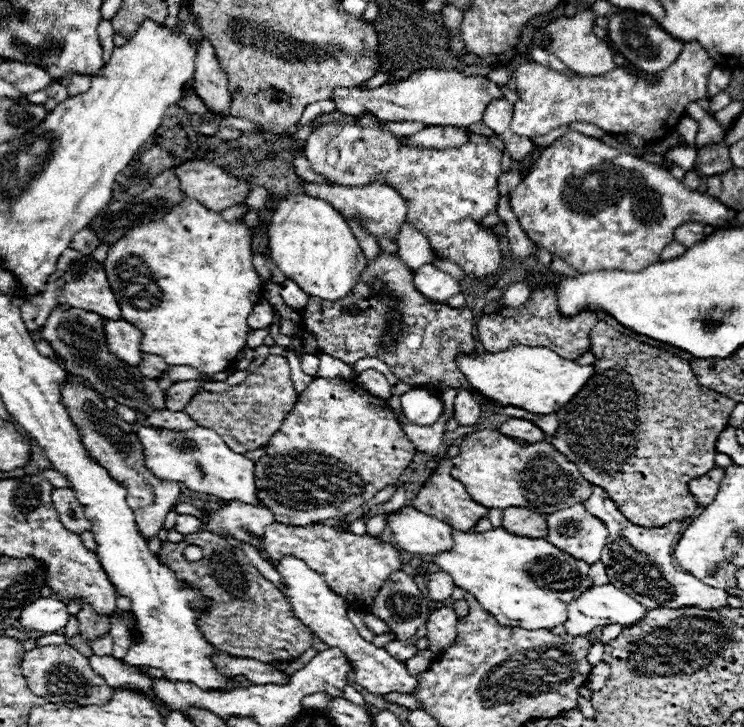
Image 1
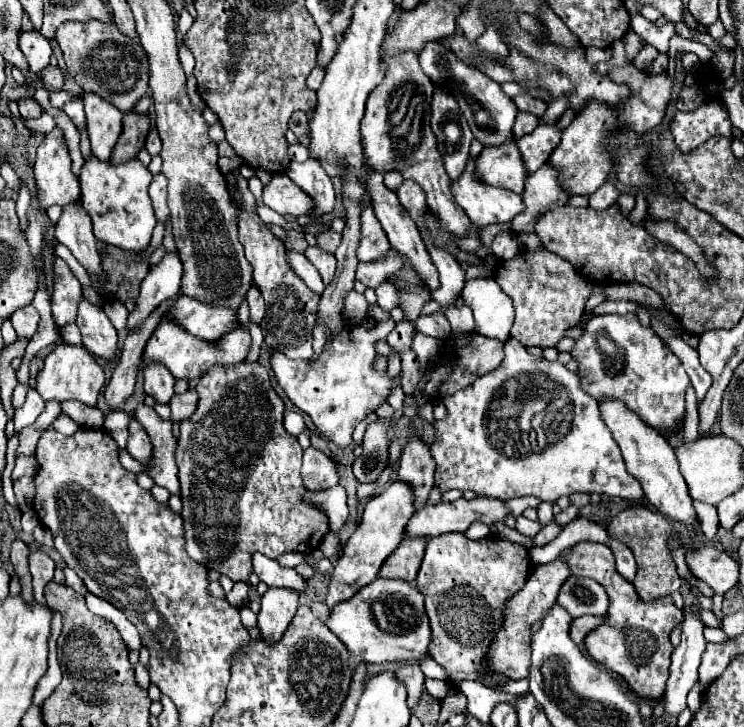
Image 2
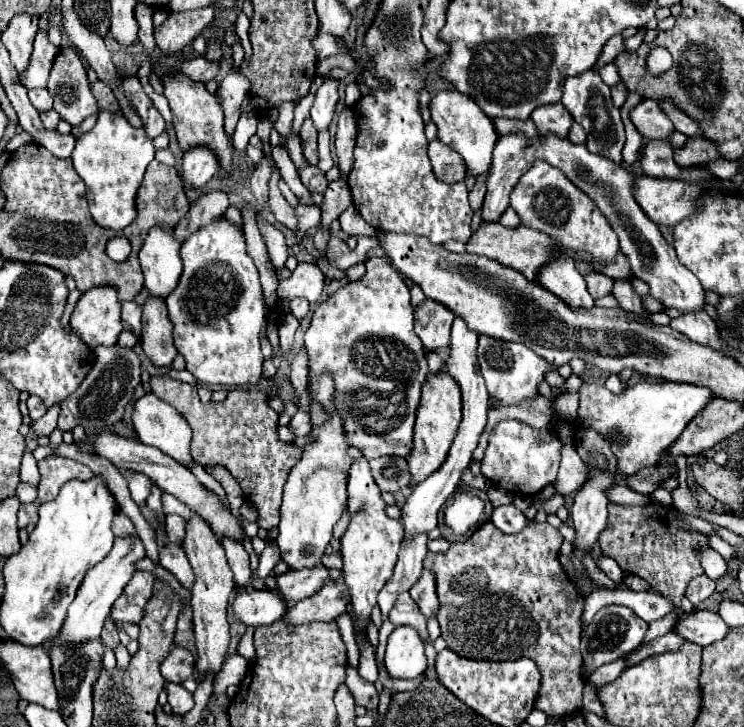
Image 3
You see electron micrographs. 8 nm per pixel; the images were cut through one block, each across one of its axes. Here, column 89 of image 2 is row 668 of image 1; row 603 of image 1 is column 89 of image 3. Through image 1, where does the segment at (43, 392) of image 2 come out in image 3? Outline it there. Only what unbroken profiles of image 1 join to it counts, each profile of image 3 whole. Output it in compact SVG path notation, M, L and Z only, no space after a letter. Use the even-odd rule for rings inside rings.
M98 286L84 292L70 316L72 328L90 346L112 346L122 332L122 302L114 286Z

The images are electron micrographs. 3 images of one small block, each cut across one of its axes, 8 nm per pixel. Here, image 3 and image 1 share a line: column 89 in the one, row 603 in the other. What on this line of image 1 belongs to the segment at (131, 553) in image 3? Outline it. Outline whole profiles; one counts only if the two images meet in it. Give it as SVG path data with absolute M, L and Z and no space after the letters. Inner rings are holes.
M612 584L592 586L580 598L576 598L576 602L570 602L566 634L570 634L570 636L586 636L596 626L606 626L606 624L622 624L622 626L628 628L628 626L638 624L644 616L646 616L646 608L640 602L636 602L632 596L618 590L616 586L612 586Z

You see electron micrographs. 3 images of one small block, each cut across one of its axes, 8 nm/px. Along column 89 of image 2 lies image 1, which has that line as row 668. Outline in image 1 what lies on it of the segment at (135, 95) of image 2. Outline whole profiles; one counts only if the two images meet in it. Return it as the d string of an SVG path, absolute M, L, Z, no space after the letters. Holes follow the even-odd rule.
M38 646L24 654L22 658L22 676L28 682L28 688L36 694L46 698L48 702L74 702L78 706L90 706L92 702L108 702L112 696L112 688L104 682L102 676L98 676L90 664L88 658L82 656L72 646Z

